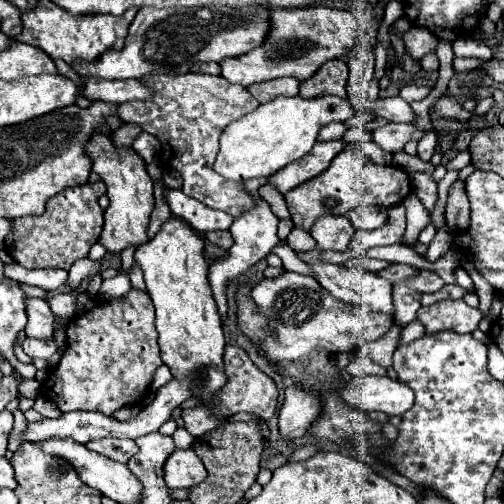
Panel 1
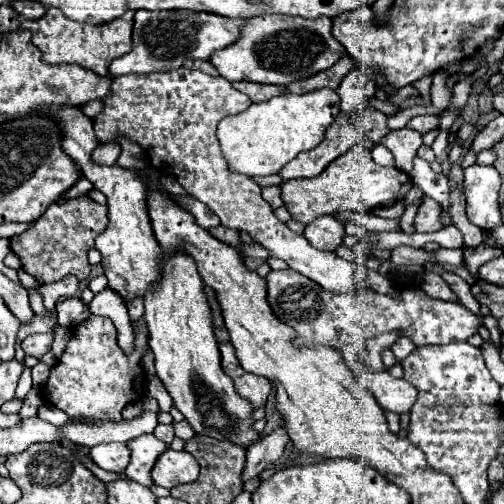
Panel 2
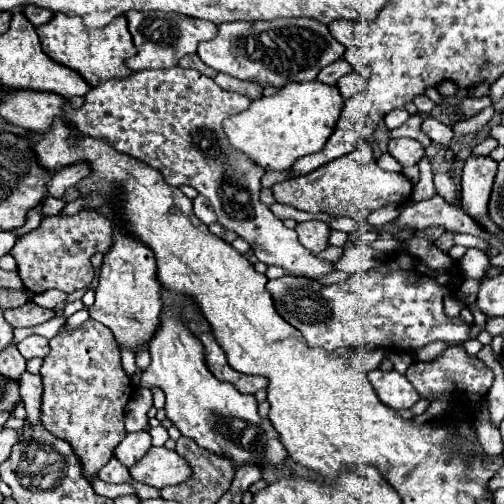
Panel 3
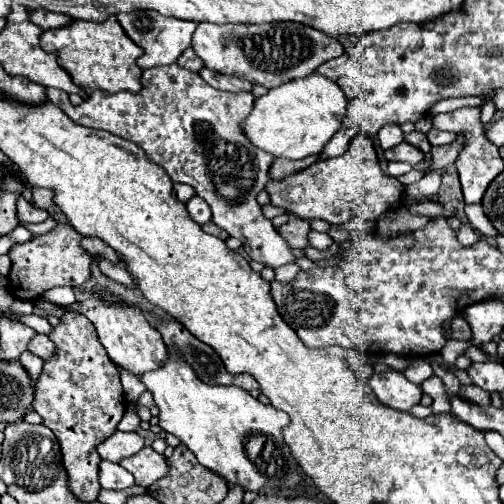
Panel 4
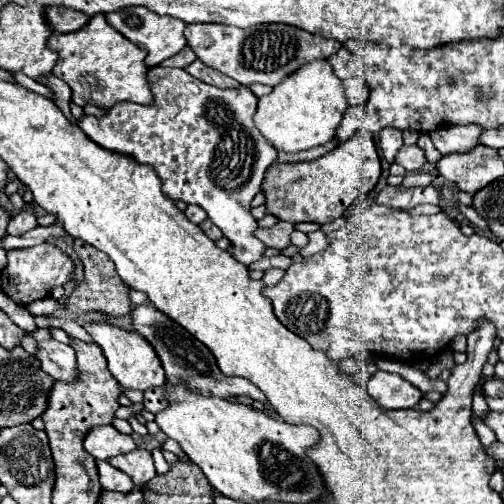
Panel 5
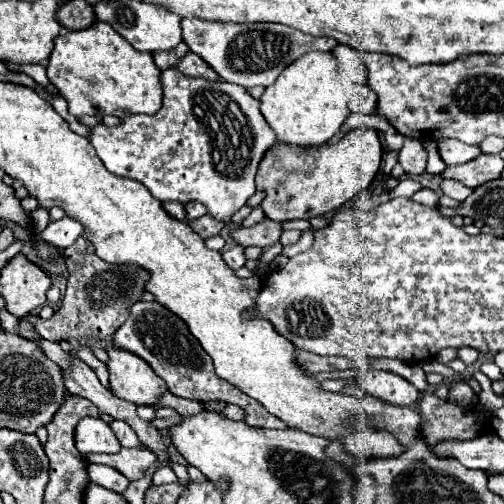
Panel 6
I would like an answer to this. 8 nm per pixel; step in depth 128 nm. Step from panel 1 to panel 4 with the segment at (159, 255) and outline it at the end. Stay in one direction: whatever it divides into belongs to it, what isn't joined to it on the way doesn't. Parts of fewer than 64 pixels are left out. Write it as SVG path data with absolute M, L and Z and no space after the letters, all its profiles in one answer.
M166 358L164 368L146 372L142 382L160 408L160 428L180 438L196 460L218 474L228 488L238 484L244 492L258 492L264 488L294 490L302 484L300 466L282 438L282 428L288 424L284 412L264 406L238 386L208 386L200 382L200 378L192 374L192 368L180 358Z

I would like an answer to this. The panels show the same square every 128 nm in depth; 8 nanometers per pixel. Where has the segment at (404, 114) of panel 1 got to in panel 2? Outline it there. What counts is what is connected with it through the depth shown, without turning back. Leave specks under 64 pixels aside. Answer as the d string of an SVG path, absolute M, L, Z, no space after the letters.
M432 114L416 116L416 118L412 118L410 124L408 124L408 128L418 130L418 132L422 132L422 134L426 134L426 132L430 132L430 130L438 130L438 126L440 126L440 120L438 120L438 116L432 116Z

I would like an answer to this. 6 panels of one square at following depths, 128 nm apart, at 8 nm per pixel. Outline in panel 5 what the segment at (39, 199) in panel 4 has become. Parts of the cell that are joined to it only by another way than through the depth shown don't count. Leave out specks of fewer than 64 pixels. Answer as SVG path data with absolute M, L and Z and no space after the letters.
M28 208L26 212L20 212L18 216L14 216L10 222L8 222L8 228L6 228L6 234L8 236L20 236L32 228L36 228L36 216L34 216L34 210Z

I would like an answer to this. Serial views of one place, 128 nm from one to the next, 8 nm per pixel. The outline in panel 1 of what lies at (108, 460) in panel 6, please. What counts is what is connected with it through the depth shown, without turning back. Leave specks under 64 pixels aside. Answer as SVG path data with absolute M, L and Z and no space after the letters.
M174 450L164 462L164 480L168 488L188 488L196 486L206 478L206 468L200 464L196 452Z

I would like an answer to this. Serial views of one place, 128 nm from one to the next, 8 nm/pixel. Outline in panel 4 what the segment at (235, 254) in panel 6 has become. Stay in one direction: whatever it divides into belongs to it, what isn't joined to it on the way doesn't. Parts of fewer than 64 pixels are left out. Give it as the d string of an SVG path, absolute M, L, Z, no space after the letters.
M176 64L148 68L140 80L144 88L138 94L94 92L80 106L72 106L68 92L58 88L46 88L46 96L76 124L106 130L138 144L174 182L192 186L196 196L210 206L212 222L232 238L238 238L252 260L270 268L292 262L292 250L272 222L262 216L256 202L256 194L270 180L268 170L274 156L256 148L242 130L244 118L254 108L254 94L214 90L196 72Z

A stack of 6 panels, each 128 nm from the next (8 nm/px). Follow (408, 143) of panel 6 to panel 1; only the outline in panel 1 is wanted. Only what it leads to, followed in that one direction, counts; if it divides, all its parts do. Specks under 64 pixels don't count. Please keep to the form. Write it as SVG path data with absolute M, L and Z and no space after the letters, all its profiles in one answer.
M390 122L390 124L382 126L382 128L376 128L376 130L372 132L372 140L374 140L382 150L386 150L386 152L390 152L390 154L402 152L404 146L406 146L410 140L418 138L418 136L420 136L420 130L418 130L416 126L412 126L412 124L394 124L394 122Z

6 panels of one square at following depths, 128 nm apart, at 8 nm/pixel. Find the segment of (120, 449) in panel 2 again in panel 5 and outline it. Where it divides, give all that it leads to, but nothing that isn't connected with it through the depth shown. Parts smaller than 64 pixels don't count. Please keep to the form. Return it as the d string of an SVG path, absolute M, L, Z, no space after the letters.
M96 460L98 466L98 476L100 476L100 484L104 490L116 490L116 492L130 492L134 488L132 480L128 480L128 476L124 476L118 468L110 466L104 460Z

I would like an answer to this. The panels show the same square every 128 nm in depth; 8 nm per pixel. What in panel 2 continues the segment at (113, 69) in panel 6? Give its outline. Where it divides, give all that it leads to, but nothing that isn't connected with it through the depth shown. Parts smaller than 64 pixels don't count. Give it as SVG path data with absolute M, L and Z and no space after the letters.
M50 8L46 16L42 16L40 20L24 20L20 28L32 32L32 42L42 50L44 62L78 64L100 76L108 76L110 62L132 50L132 24L134 24L132 16L134 12L126 12L124 16L108 24L92 26L92 24L80 24L80 22L68 20L58 8Z

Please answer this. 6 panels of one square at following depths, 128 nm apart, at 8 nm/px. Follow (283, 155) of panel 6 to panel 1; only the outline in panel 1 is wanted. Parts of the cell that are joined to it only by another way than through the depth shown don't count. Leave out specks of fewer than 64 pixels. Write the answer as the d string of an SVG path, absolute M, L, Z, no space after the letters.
M348 146L332 160L326 172L288 190L284 198L286 198L294 226L310 230L316 218L322 214L338 214L338 216L344 214L346 216L350 210L364 208L364 206L390 208L394 204L400 204L408 194L410 194L410 176L404 170L396 166L374 164L360 152L358 146Z

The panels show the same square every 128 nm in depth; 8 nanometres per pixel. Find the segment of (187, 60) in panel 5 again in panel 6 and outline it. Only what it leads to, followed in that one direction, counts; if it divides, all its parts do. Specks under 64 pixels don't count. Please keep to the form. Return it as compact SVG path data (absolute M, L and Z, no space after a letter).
M180 42L176 48L166 50L166 52L156 52L152 56L154 56L154 62L160 70L168 70L168 68L176 66L176 60L180 60L180 56L184 56L186 52L188 52L188 46L184 42Z

